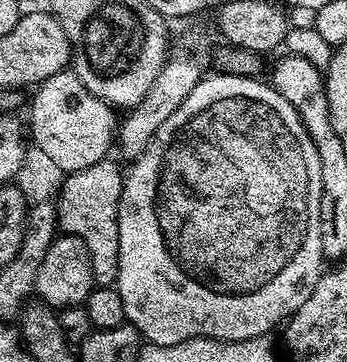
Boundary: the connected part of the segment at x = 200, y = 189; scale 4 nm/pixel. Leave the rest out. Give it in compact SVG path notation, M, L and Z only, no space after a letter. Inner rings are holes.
M239 74L203 76L188 92L188 100L158 126L156 136L148 148L136 159L122 183L122 199L118 205L120 228L120 264L116 289L124 300L126 322L135 326L143 339L151 346L180 344L193 338L215 338L221 342L239 342L249 338L269 335L283 325L308 296L324 273L324 259L320 244L320 156L316 144L308 136L296 108L276 92L269 81L257 77L245 78Z

